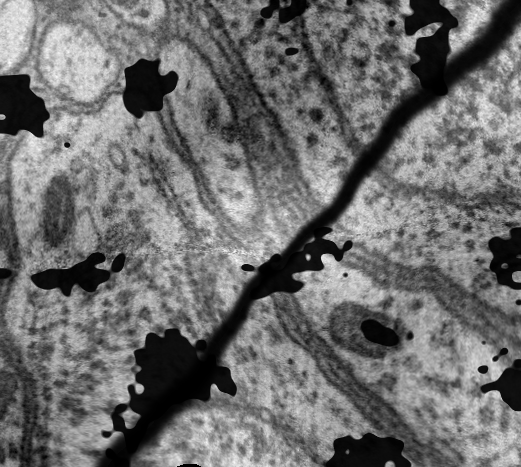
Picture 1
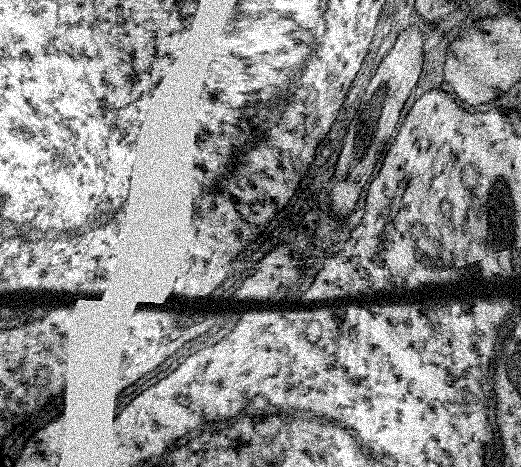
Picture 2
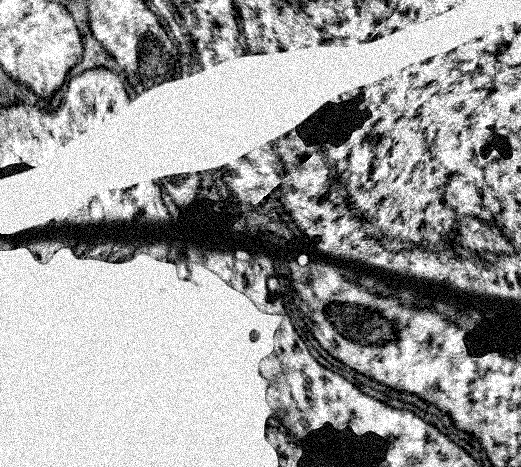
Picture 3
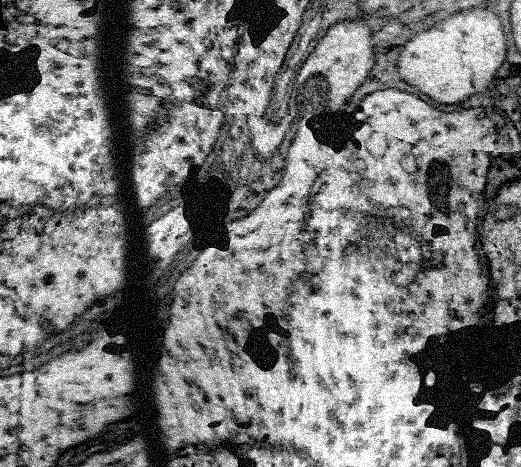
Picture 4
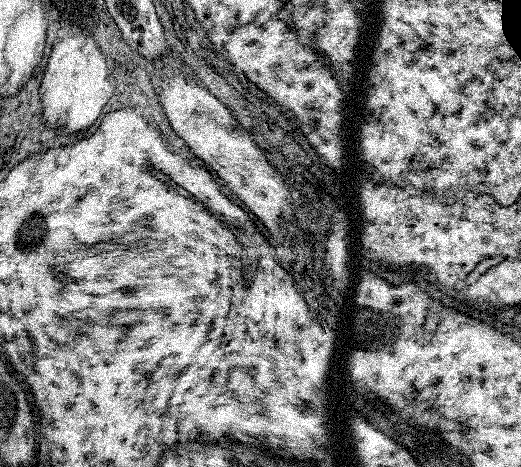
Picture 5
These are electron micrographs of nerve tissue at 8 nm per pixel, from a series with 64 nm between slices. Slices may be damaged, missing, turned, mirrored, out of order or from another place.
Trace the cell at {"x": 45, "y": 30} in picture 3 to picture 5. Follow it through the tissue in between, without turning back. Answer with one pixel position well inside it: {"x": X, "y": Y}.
{"x": 76, "y": 83}

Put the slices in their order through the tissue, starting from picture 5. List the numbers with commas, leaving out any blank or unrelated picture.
5, 1, 2, 4, 3

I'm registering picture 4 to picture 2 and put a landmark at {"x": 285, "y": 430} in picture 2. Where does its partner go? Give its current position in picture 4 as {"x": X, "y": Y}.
{"x": 263, "y": 465}

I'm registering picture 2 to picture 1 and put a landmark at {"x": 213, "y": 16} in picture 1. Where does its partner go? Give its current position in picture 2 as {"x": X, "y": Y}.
{"x": 380, "y": 21}

